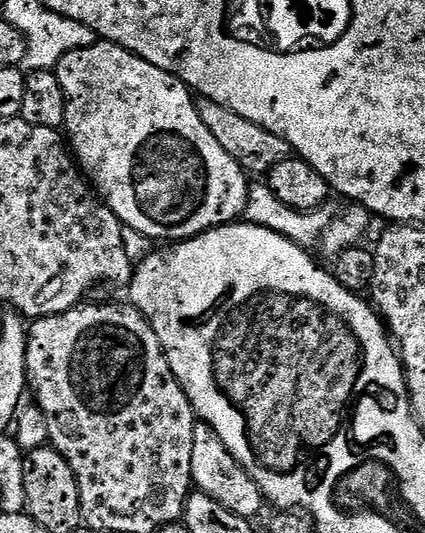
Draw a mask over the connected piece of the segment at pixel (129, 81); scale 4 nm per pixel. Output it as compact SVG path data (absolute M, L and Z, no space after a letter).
M107 42L67 52L54 71L64 91L63 131L67 143L93 189L125 229L133 228L152 240L164 240L160 242L179 242L244 216L249 177L210 134L199 117L193 93L177 76Z

